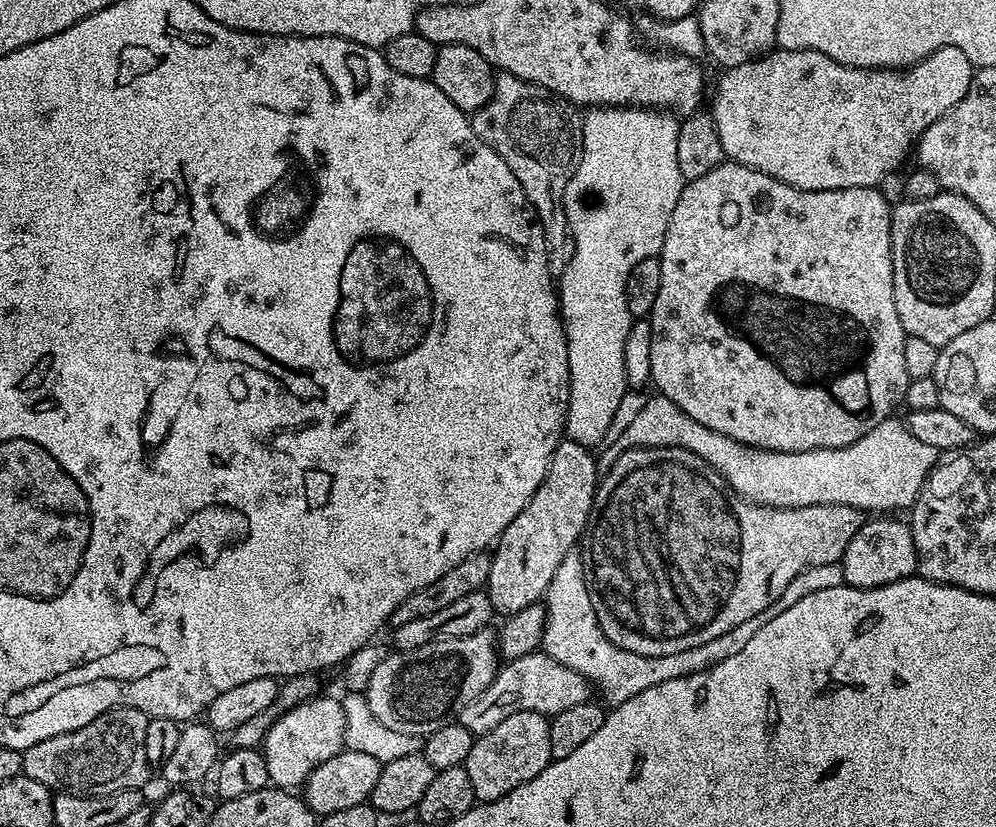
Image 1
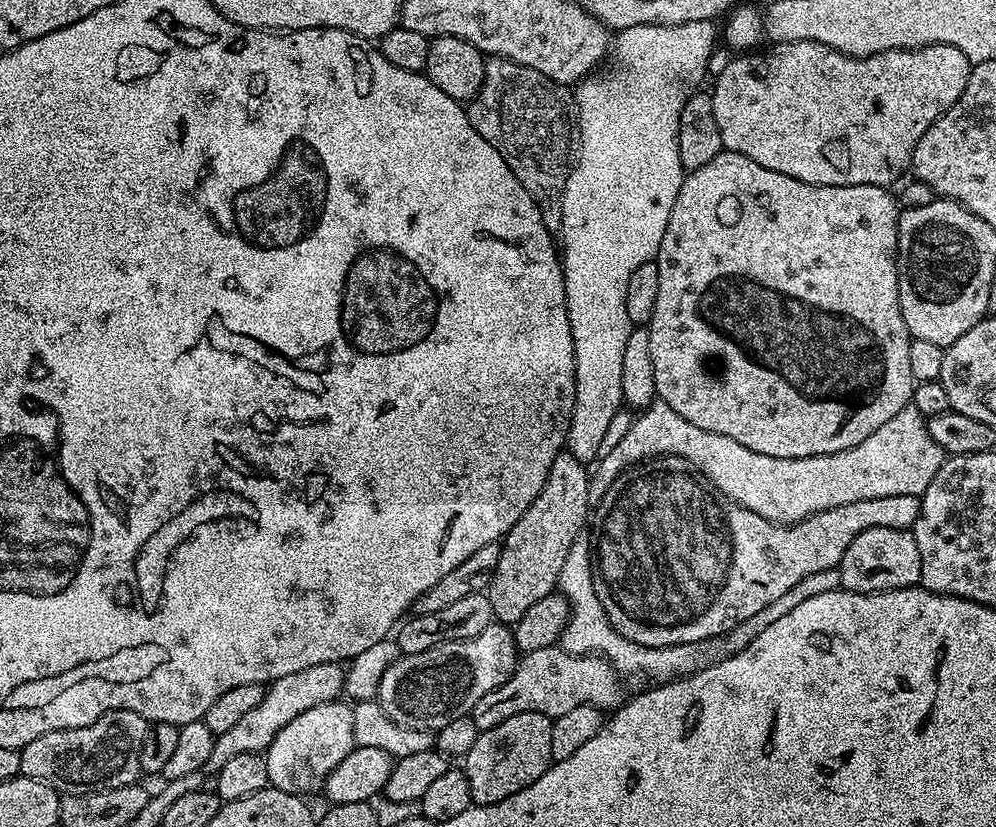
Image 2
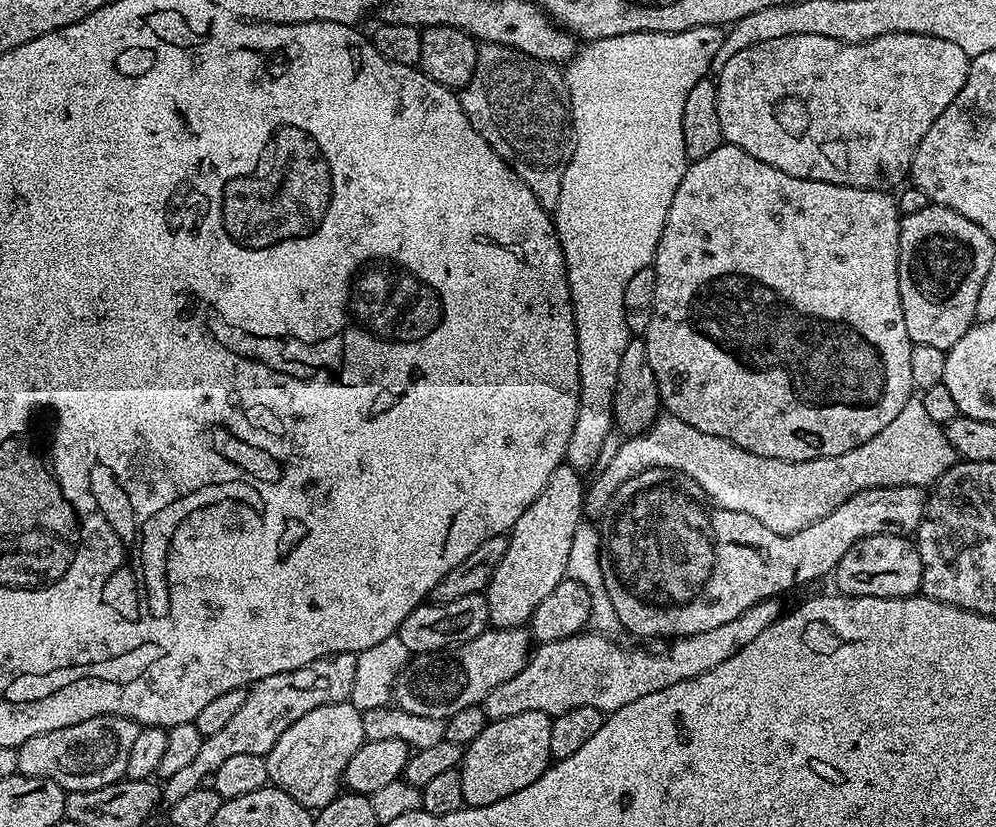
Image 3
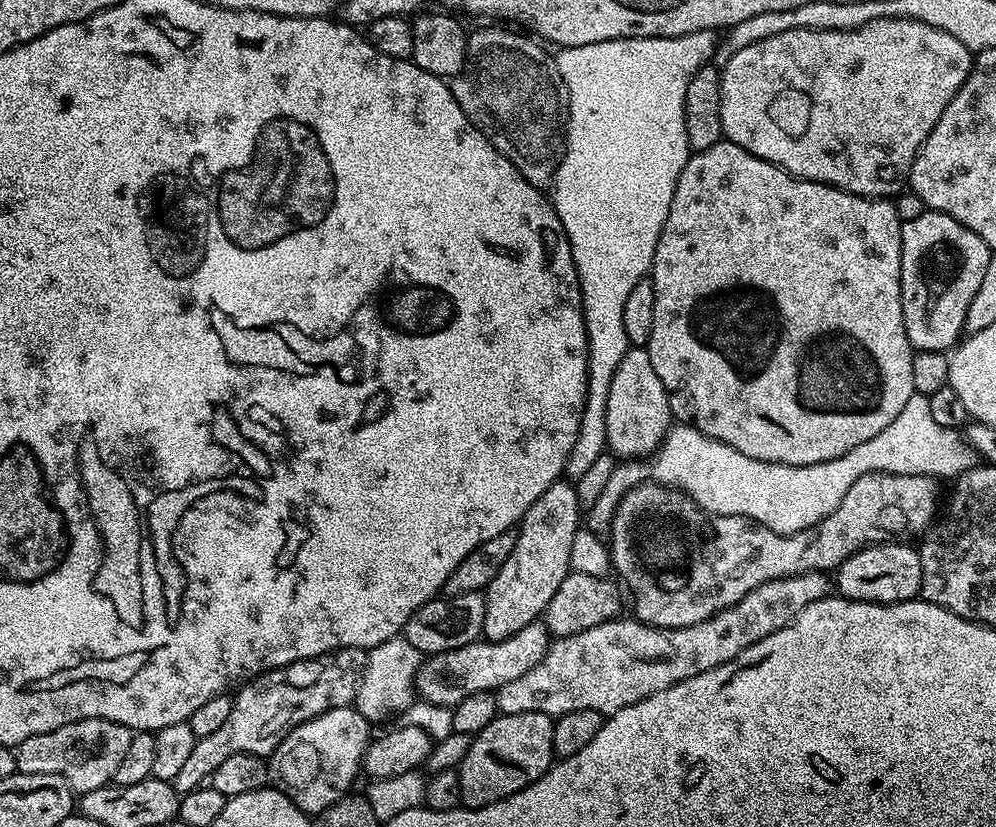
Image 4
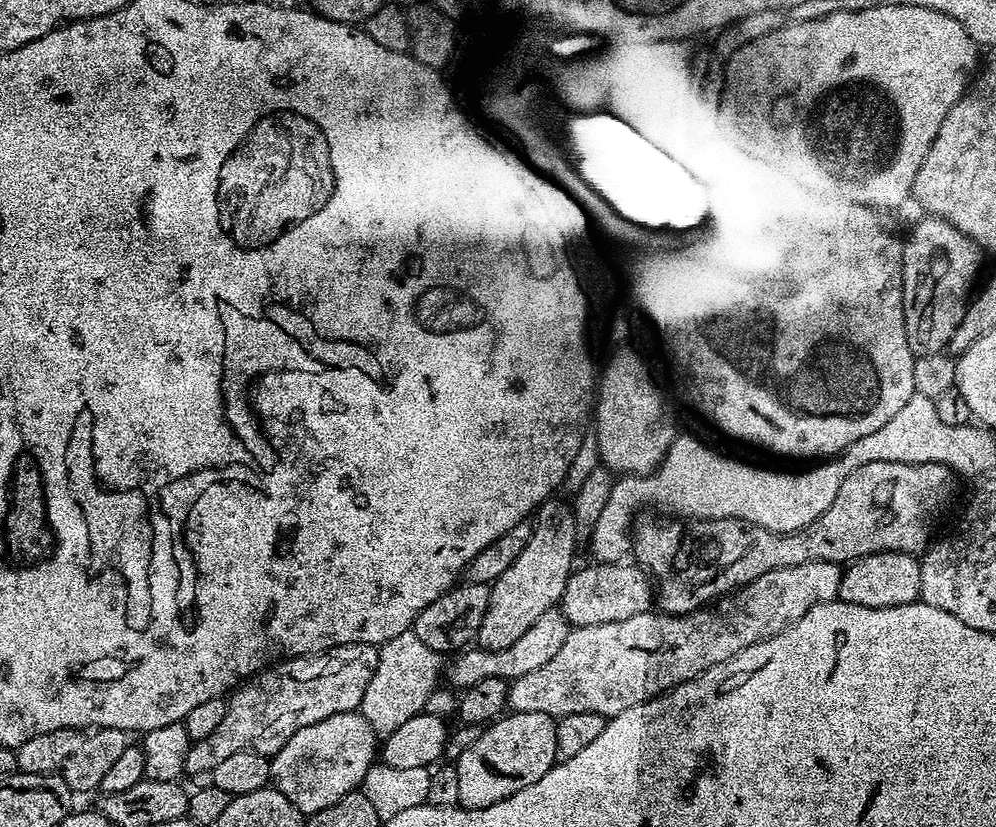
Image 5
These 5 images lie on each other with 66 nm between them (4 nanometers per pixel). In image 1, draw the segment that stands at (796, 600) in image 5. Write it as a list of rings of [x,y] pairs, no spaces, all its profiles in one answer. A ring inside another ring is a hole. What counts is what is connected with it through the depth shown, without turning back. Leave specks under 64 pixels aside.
[[[537,650],[517,660],[507,661],[497,671],[490,686],[486,686],[484,693],[462,709],[458,723],[466,726],[473,737],[478,737],[483,732],[494,730],[494,726],[510,718],[510,714],[537,712],[551,718],[562,714],[562,710],[570,710],[570,706],[589,703],[588,692],[590,685],[585,676],[570,670],[570,666],[562,666],[562,662],[550,658],[542,650]]]

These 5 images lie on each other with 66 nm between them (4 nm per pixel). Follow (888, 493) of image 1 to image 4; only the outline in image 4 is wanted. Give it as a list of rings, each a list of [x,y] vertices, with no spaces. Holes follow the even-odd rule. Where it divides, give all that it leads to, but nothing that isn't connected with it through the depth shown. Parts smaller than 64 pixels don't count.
[[[914,394],[910,402],[902,406],[898,418],[894,418],[890,426],[878,430],[874,438],[862,442],[862,446],[854,446],[854,450],[842,454],[842,458],[834,458],[830,462],[817,464],[775,464],[758,458],[750,458],[734,450],[734,446],[702,434],[691,424],[677,423],[669,428],[664,435],[663,444],[651,459],[628,458],[617,463],[602,494],[599,495],[592,508],[587,509],[586,526],[591,532],[607,533],[611,529],[612,519],[624,495],[630,489],[653,480],[655,483],[683,492],[695,507],[713,516],[744,516],[748,520],[753,520],[755,524],[761,524],[770,530],[789,536],[797,532],[797,526],[812,528],[818,522],[822,522],[826,514],[834,514],[834,510],[838,510],[838,502],[846,498],[846,490],[850,490],[850,486],[854,486],[854,482],[858,482],[858,478],[866,474],[889,472],[890,474],[918,474],[933,478],[941,478],[940,476],[955,478],[961,476],[966,470],[977,467],[977,464],[976,451],[970,447],[963,435],[957,429],[938,426],[938,422],[934,422],[934,417],[930,414],[928,397],[919,394]]]

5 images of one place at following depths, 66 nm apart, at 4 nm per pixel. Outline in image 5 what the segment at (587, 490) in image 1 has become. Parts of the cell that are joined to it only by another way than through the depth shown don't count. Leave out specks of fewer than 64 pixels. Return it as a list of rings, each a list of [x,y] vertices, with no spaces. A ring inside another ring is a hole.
[[[549,498],[536,509],[528,540],[522,546],[518,558],[506,566],[506,571],[490,585],[486,615],[478,630],[475,643],[487,652],[506,650],[542,618],[542,614],[553,611],[559,605],[566,590],[566,582],[572,576],[576,560],[575,516],[567,503],[559,504]]]

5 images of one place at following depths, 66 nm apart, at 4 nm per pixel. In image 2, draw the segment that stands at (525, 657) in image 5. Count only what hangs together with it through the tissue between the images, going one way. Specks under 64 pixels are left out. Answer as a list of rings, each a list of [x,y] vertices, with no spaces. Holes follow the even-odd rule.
[[[493,622],[469,640],[455,640],[422,654],[401,655],[380,679],[378,701],[388,718],[402,727],[435,730],[459,716],[469,715],[478,698],[502,686],[518,663],[518,649],[513,629]]]

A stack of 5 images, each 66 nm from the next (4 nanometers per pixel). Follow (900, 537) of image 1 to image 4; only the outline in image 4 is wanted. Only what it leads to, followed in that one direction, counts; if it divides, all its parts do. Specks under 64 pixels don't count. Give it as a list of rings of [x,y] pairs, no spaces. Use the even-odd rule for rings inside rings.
[[[908,542],[871,544],[846,558],[834,572],[834,588],[848,600],[871,604],[897,604],[920,596],[922,562],[920,553]]]

